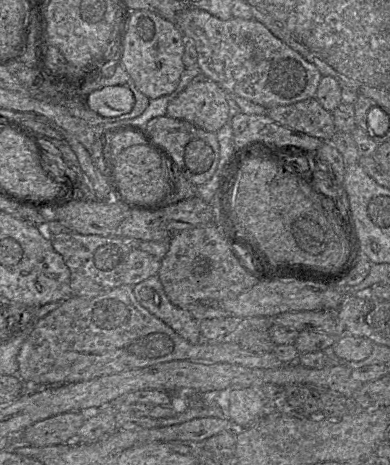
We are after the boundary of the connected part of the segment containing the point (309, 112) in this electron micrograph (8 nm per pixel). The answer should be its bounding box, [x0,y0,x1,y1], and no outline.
[266,97,336,141]

